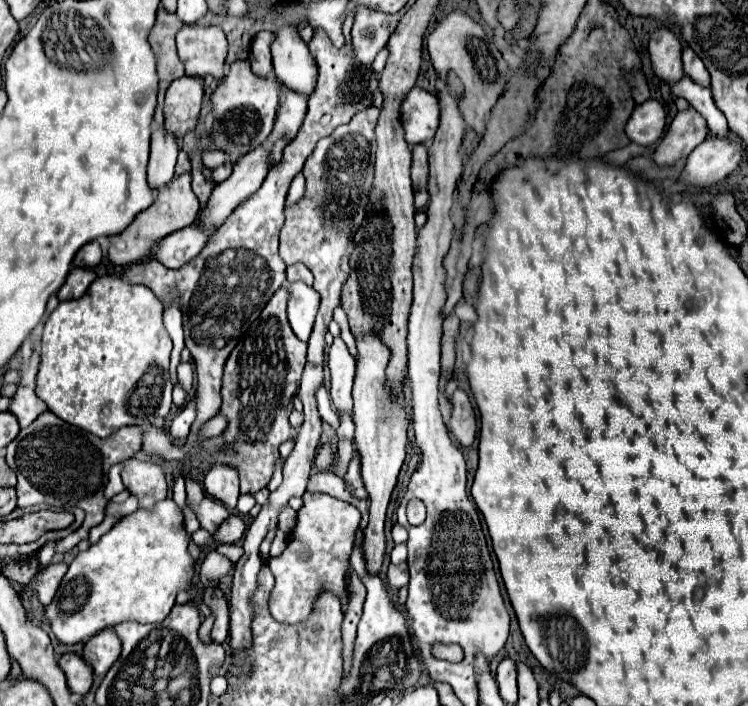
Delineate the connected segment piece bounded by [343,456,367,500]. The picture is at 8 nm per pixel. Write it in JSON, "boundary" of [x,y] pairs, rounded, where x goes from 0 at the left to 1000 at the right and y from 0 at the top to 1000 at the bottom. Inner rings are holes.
{"boundary":[[[472,646],[472,652],[467,654],[467,663],[464,663],[464,671],[461,671],[461,691],[480,708],[491,705],[491,694],[485,688],[485,680],[480,677],[480,646]]]}

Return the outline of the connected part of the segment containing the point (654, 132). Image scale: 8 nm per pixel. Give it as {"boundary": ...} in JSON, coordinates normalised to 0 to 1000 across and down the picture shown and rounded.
{"boundary":[[[865,142],[849,150],[838,173],[841,198],[857,207],[870,207],[884,195],[886,184],[889,184],[889,156],[878,142]]]}

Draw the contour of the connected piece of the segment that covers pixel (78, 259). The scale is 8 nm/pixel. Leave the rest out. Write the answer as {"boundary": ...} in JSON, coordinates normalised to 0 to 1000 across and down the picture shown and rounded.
{"boundary":[[[130,340],[119,343],[111,348],[111,354],[106,354],[106,360],[100,360],[98,374],[108,377],[108,380],[127,380],[135,371],[135,348]]]}

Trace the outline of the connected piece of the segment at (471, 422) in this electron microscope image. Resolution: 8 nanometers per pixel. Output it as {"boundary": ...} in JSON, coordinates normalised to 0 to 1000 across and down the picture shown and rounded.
{"boundary":[[[611,550],[603,561],[603,572],[606,572],[606,584],[598,603],[611,618],[616,632],[630,632],[638,615],[638,595],[627,561],[616,550]]]}

